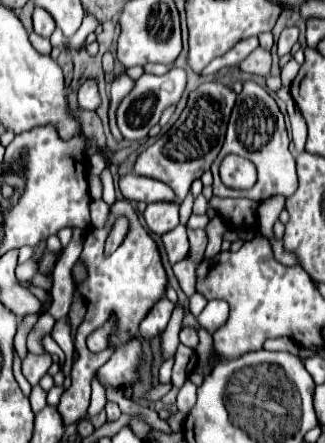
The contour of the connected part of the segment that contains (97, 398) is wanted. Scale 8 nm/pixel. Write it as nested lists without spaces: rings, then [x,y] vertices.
[[[94,378],[91,383],[91,405],[89,405],[89,415],[97,415],[103,407],[105,407],[107,399],[105,399],[105,391],[103,385]]]

